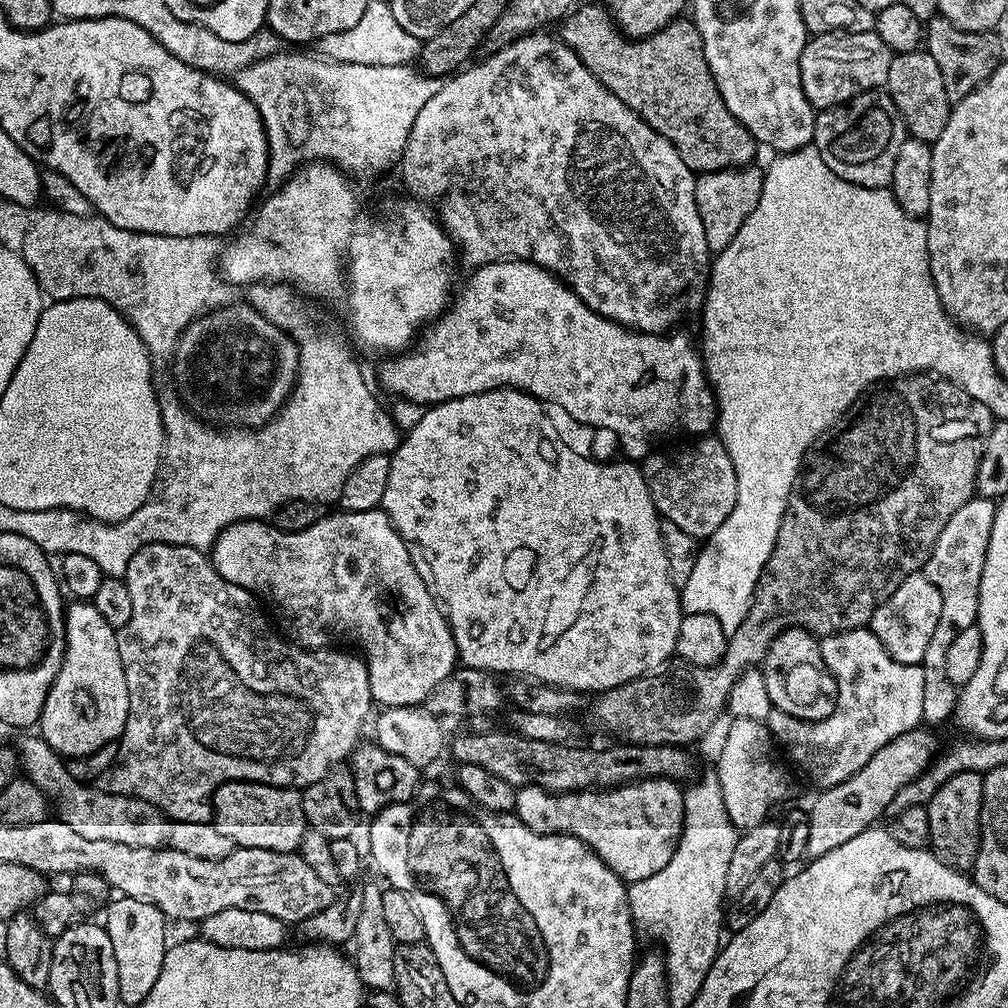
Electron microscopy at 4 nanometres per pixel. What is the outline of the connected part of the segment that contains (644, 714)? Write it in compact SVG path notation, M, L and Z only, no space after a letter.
M935 374L897 376L896 379L877 387L867 399L857 403L847 415L837 420L827 432L823 432L805 454L804 462L800 465L800 474L794 482L792 493L788 495L788 508L784 511L782 526L778 526L778 538L774 542L772 557L768 559L766 571L758 578L758 586L754 590L750 610L742 626L738 626L738 630L734 630L727 637L728 647L720 663L706 667L680 662L677 668L668 666L659 672L640 676L622 686L601 692L593 699L596 701L593 704L591 701L586 708L593 726L600 732L609 732L610 735L617 736L615 738L617 741L626 744L691 746L690 744L702 739L715 726L716 719L720 715L725 715L728 696L731 694L732 687L738 682L739 676L748 668L763 665L774 640L788 628L804 628L813 636L823 638L832 636L835 632L845 632L871 625L874 610L878 610L878 606L882 606L882 602L886 602L886 598L890 598L890 594L894 594L894 590L898 590L898 586L902 586L902 582L906 582L908 576L913 576L914 573L923 569L925 562L930 558L932 548L936 545L938 534L942 534L946 522L950 522L950 518L954 518L954 513L962 510L962 506L966 506L966 502L973 499L976 492L978 464L982 458L982 450L990 438L993 423L994 417L989 408L982 406L978 398L970 398L970 394L966 394L964 388L959 388L957 384L945 380L942 376Z

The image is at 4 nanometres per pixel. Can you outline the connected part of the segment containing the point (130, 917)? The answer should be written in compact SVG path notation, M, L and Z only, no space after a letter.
M117 895L107 905L106 911L108 913L102 919L102 924L108 929L110 942L114 946L114 962L118 962L120 1002L124 1006L137 1006L146 998L146 994L150 994L150 989L154 987L154 982L162 971L164 952L170 944L169 925L158 906L142 902L138 898Z

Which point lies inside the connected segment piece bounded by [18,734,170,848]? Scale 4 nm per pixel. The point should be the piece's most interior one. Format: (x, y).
(105, 816)

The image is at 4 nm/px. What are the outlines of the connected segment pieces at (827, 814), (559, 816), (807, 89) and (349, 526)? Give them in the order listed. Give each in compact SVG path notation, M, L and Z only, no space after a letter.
M925 730L907 732L882 746L858 774L846 778L846 782L838 782L838 786L825 788L820 797L812 804L812 813L806 816L810 838L807 855L815 858L842 846L842 842L850 842L850 838L858 838L867 828L873 827L881 815L887 813L890 802L894 802L894 794L902 790L914 778L918 778L933 763L937 755L936 740Z
M647 779L607 789L551 793L539 786L521 787L515 815L538 834L578 837L625 882L658 874L684 835L684 788L671 779Z
M875 30L862 34L831 32L825 36L812 36L804 45L800 59L802 90L817 110L849 103L864 92L885 87L893 55Z
M380 508L366 510L365 512L336 510L333 516L321 515L314 522L314 526L306 526L306 530L298 530L297 532L285 532L283 528L273 526L271 523L269 524L264 520L246 520L242 524L231 524L217 538L216 543L210 549L210 559L212 565L218 570L218 574L222 574L222 578L226 578L226 582L234 582L234 586L242 586L247 592L258 594L259 599L267 605L270 612L270 607L272 607L273 613L271 612L271 615L273 617L276 615L280 619L278 628L281 633L288 634L291 628L296 631L294 640L301 648L316 650L321 647L320 612L330 623L336 624L338 631L352 631L360 639L361 646L364 647L362 656L368 666L370 690L372 691L373 701L377 705L383 706L384 708L410 708L423 705L434 688L445 680L445 678L452 675L458 664L458 653L456 651L456 643L452 637L452 628L448 625L447 615L442 611L441 605L438 603L437 597L434 595L425 573L421 569L421 573L416 569L416 564L412 561L412 555L414 556L413 549L402 539L396 527L390 522L388 515Z

